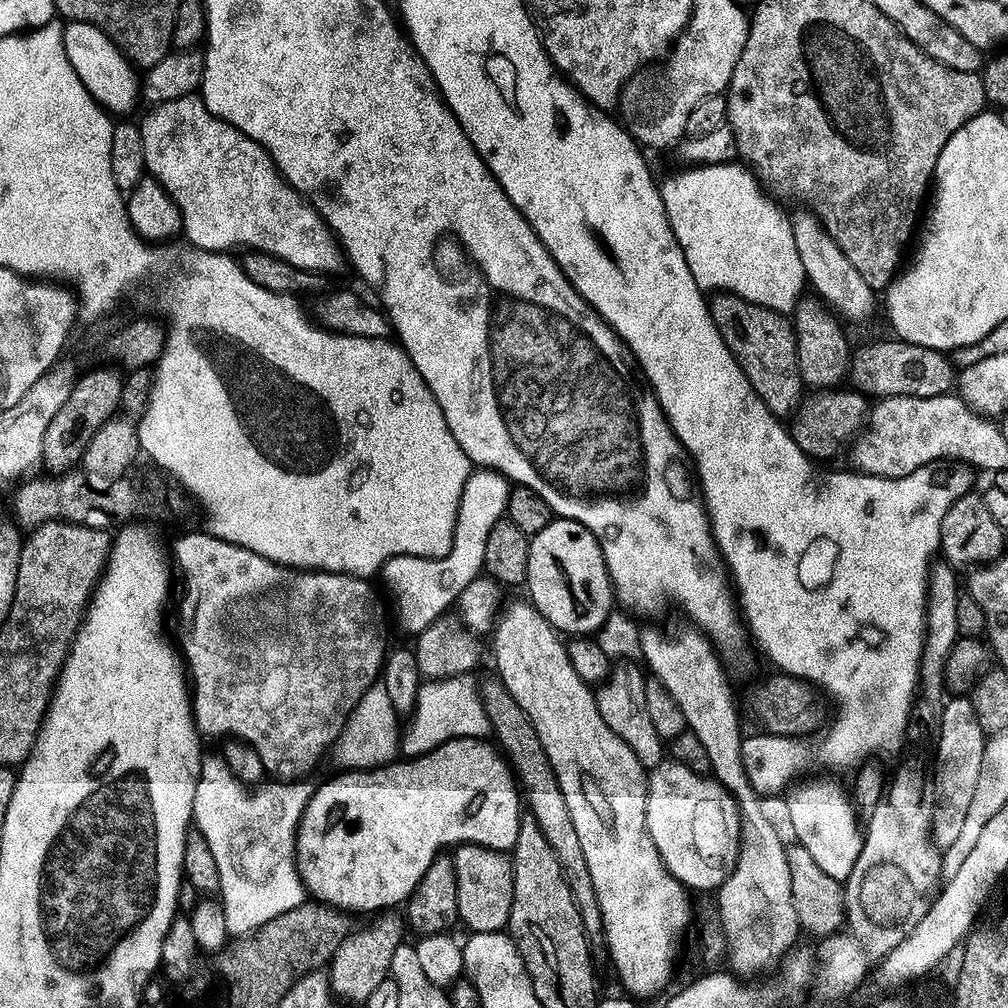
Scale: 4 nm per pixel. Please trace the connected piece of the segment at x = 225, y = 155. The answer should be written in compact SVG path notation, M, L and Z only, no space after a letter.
M193 94L191 96L183 96L182 98L174 98L170 102L162 102L149 107L147 110L149 112L145 114L144 121L140 120L138 124L142 136L142 150L145 154L146 172L151 179L158 181L168 191L170 198L174 198L174 202L182 214L182 222L184 223L183 235L185 237L188 236L189 242L193 244L189 245L193 249L205 252L228 252L233 250L232 248L255 250L282 258L286 262L290 262L290 266L295 268L304 268L308 272L321 274L333 274L332 272L338 271L340 267L345 267L346 257L340 247L340 241L333 236L331 228L324 223L324 219L318 215L307 199L301 196L295 188L291 188L288 185L288 181L276 171L276 164L268 156L267 150L258 142L251 140L246 134L242 134L242 130L230 126L226 120L218 118L215 114L209 112L208 107L199 95Z

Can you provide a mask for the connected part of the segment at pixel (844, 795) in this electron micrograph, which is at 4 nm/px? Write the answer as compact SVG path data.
M793 787L788 794L788 820L792 823L792 836L810 852L818 869L830 878L844 882L854 868L864 842L861 829L856 829L857 809L851 795L843 787L837 792L800 792Z

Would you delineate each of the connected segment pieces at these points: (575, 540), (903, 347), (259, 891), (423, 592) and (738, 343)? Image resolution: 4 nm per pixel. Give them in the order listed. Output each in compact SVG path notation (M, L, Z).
M554 518L543 530L538 530L528 542L530 546L530 558L528 559L528 588L527 599L532 607L539 610L542 618L557 633L568 638L591 637L608 620L614 605L614 589L612 579L608 576L608 567L604 561L604 555L600 549L600 543L582 526L573 520Z
M891 338L864 347L853 355L850 365L851 385L860 393L874 398L938 397L949 395L956 386L958 372L954 362L943 352L930 347Z
M205 755L201 759L200 776L194 790L192 819L195 831L200 832L209 843L218 866L220 896L226 911L229 935L238 938L248 935L266 922L305 903L306 889L296 868L296 829L300 826L300 816L304 813L314 788L313 785L300 783L304 782L264 782L250 790L249 785L229 770L223 755Z
M475 469L468 476L466 486L463 487L462 498L459 500L459 510L456 515L454 538L450 550L444 556L425 557L418 555L392 556L383 565L380 578L383 578L385 586L392 598L396 614L397 626L406 634L419 635L430 624L440 618L447 610L452 608L458 601L466 586L483 573L486 539L490 531L503 519L507 511L508 498L511 492L508 477L492 469Z
M731 294L713 295L710 307L714 326L718 326L718 334L722 334L722 342L726 342L730 354L734 354L758 398L766 402L777 418L791 417L802 400L802 381L798 370L796 333L789 317Z

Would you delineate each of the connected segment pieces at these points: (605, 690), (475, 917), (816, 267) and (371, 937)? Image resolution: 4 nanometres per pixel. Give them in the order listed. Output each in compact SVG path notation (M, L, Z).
M620 662L611 669L611 672L603 683L595 689L596 705L598 714L602 714L602 722L630 746L638 758L638 762L644 764L645 769L651 770L663 764L666 759L665 741L660 739L660 735L654 730L654 724L650 722L650 714L646 711L646 686L644 685L646 676L636 669L637 665L632 662Z
M462 844L453 853L455 872L457 876L459 919L469 924L472 932L499 932L507 925L514 898L514 864L507 853L494 851L477 844Z
M810 210L791 213L794 246L798 246L798 258L802 258L802 270L811 291L828 305L829 309L839 313L845 321L868 320L876 308L877 293L868 285L866 278L854 270L850 258L842 254L838 242L830 238L824 224Z
M394 912L383 913L370 926L358 932L353 931L348 937L345 937L332 957L328 968L329 984L335 997L362 1004L377 989L387 983L391 975L394 954L405 939L405 923L402 924L396 914Z

